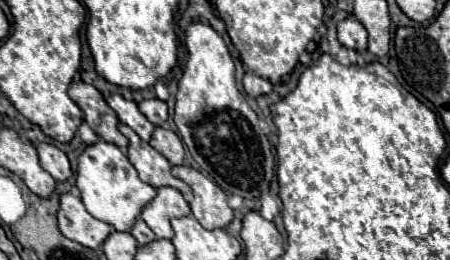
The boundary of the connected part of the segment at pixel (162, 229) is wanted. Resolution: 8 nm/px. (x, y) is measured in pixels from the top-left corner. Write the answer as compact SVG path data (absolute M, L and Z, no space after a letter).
M160 187L156 197L150 203L146 203L140 213L140 217L154 231L154 235L162 239L172 239L170 219L184 215L190 215L190 207L182 193L172 187Z

